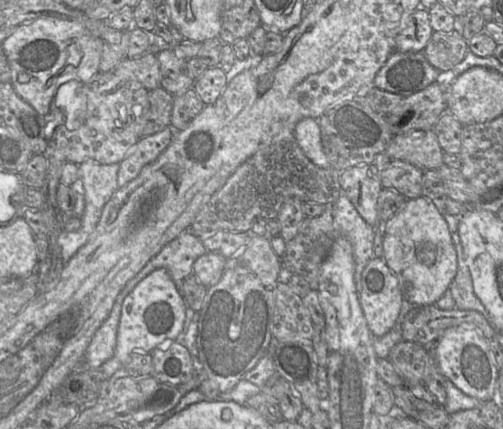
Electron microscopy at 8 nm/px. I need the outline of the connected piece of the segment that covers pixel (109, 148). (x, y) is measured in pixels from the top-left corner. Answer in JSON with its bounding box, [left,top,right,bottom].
[49,71,151,165]

